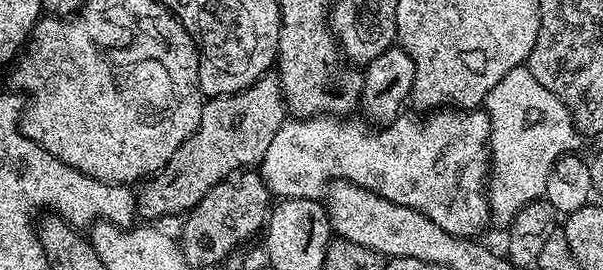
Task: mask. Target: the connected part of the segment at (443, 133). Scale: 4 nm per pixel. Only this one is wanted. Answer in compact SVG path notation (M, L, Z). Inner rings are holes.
M453 107L439 108L437 111L423 116L426 117L423 121L418 117L406 116L407 115L399 115L394 121L390 122L390 124L374 128L371 128L371 126L362 119L359 119L359 121L350 121L354 119L339 119L334 115L287 120L285 126L280 131L276 131L276 139L272 139L272 144L268 147L268 151L264 151L264 159L260 163L262 178L266 180L266 185L269 187L271 194L278 199L303 197L304 199L316 201L327 192L328 186L331 183L359 185L362 189L370 189L373 193L378 193L381 197L392 203L403 205L409 209L415 209L417 213L422 213L428 219L432 219L432 223L436 223L436 227L444 227L444 231L448 231L448 235L467 237L469 239L477 238L479 236L477 233L480 232L486 224L491 224L492 221L490 198L488 196L488 178L490 176L491 166L490 116L481 108L456 109Z

